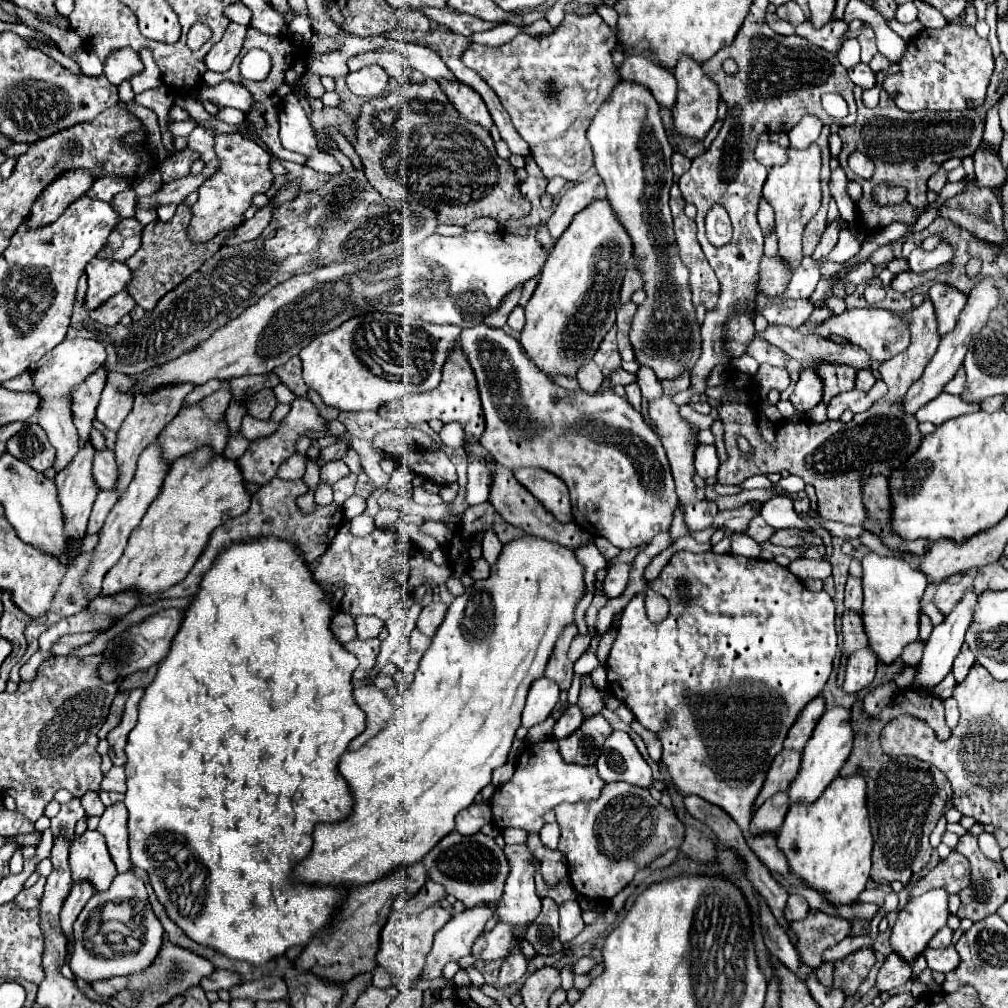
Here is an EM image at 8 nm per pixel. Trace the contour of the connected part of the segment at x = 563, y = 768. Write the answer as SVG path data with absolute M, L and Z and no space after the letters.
M554 738L528 744L520 754L516 772L510 782L496 788L492 794L490 806L494 814L494 826L504 828L522 828L526 832L540 832L544 826L544 814L552 812L562 802L588 802L600 796L604 780L598 776L596 766L578 766L566 764L558 752L558 742Z

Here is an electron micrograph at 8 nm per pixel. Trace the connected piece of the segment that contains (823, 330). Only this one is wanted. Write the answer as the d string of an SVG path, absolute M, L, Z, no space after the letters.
M852 308L852 310L844 310L840 316L832 316L824 324L820 324L816 334L822 336L822 338L828 338L830 334L838 334L838 336L846 338L850 344L856 344L862 350L866 350L874 364L882 364L882 362L894 358L896 354L904 352L906 346L910 344L908 322L900 320L900 316L894 314L892 310L880 310L880 308Z

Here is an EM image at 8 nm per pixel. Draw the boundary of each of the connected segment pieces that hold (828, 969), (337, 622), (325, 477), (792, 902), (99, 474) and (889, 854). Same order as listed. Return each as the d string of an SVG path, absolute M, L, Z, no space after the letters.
M834 960L832 962L824 962L818 970L816 970L816 974L818 974L818 980L822 982L822 984L826 984L826 986L830 986L832 984L832 978L834 978Z
M338 612L338 614L332 616L330 630L332 630L332 634L336 636L336 640L342 642L342 644L346 644L346 642L350 642L350 640L356 638L354 618L348 616L348 614L342 614L342 612Z
M332 460L332 462L328 462L322 470L320 470L320 480L324 482L324 484L336 484L340 478L344 478L344 476L348 476L350 474L350 470L348 470L348 466L342 462L342 460Z
M790 894L788 904L786 904L786 920L794 922L794 920L802 920L808 914L808 902L804 900L804 896L798 894Z
M96 450L94 456L94 478L102 490L116 490L120 472L116 466L116 456L112 450Z
M914 688L902 690L878 716L866 714L862 708L862 700L858 700L852 706L852 726L854 726L856 738L854 738L852 754L842 766L840 774L850 776L850 772L860 772L868 782L868 810L870 810L872 836L874 836L872 880L878 884L890 884L894 880L908 884L914 874L920 874L928 866L932 856L932 850L930 850L932 846L928 842L928 836L934 830L944 810L946 800L952 796L948 778L934 766L930 770L920 770L906 756L892 760L884 754L880 746L880 732L886 726L886 722L890 722L900 714L912 714L928 722L936 730L938 738L950 738L952 734L952 730L944 720L944 702L934 694L928 694L922 698Z

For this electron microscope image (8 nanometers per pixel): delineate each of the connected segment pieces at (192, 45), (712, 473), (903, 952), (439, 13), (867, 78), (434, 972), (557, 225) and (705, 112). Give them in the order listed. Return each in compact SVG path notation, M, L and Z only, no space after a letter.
M198 22L198 24L194 24L194 26L190 28L190 32L188 32L188 48L190 48L190 50L198 50L208 38L210 38L210 28L208 28L206 24Z
M698 444L698 454L694 456L694 466L696 466L696 474L706 478L716 478L718 472L718 456L716 456L716 448L714 446L706 446L706 444Z
M934 888L918 898L908 900L908 904L898 912L898 920L892 926L892 936L890 936L890 944L892 950L896 950L906 962L912 962L918 954L922 954L930 942L930 938L942 928L946 926L950 912L948 912L948 892L944 888Z
M444 6L444 8L420 8L420 12L434 20L436 24L448 28L454 34L462 34L462 36L470 36L474 32L482 32L482 30L490 30L494 26L498 26L498 22L482 22L470 14L460 14L458 10Z
M860 62L860 64L852 66L852 68L848 68L848 76L860 88L872 88L872 86L876 86L876 74L870 70L868 64Z
M478 906L478 910L464 910L452 916L452 920L438 930L420 978L436 980L442 976L442 968L448 962L468 956L472 952L474 940L484 932L486 920L492 916L494 910L490 910L490 906Z
M594 174L592 178L576 184L574 188L570 188L558 202L554 214L550 216L550 234L552 238L560 238L564 234L564 230L570 226L574 214L578 214L580 210L584 210L592 200L596 198L604 198L606 196L606 186L602 182L602 178L598 174Z
M682 56L674 68L674 76L678 80L678 106L674 106L674 130L682 136L698 138L702 140L708 130L716 122L718 114L718 102L720 102L720 88L718 84L702 70L702 66L692 60L690 56Z

